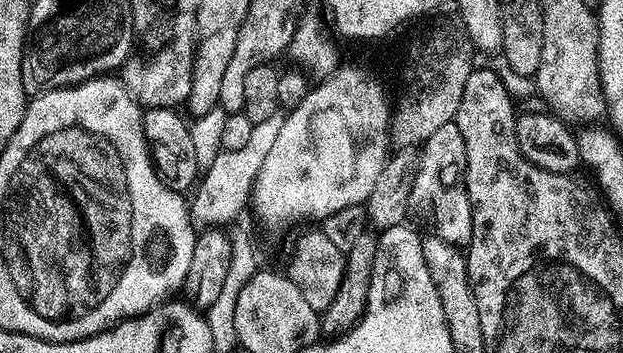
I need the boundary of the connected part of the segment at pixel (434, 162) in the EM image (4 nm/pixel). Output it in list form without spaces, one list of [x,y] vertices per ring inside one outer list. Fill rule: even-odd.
[[[453,122],[440,126],[435,133],[429,134],[429,138],[421,146],[408,200],[410,215],[415,215],[427,227],[428,233],[460,246],[470,244],[473,230],[467,188],[463,185],[464,170],[465,138],[461,138],[461,130],[457,130]]]

